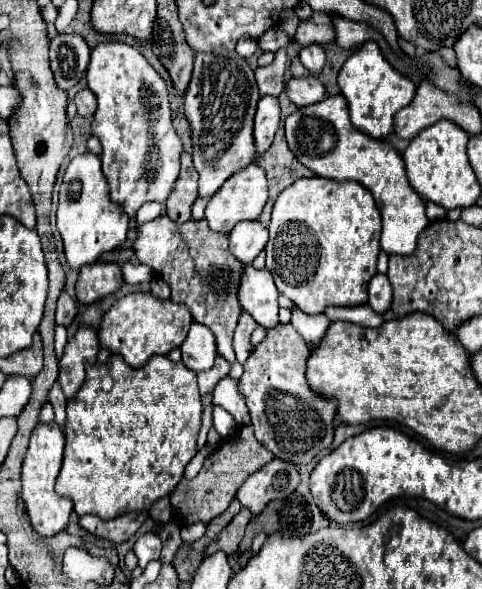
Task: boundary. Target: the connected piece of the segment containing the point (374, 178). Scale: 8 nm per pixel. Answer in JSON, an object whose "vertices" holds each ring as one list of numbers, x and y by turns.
{"vertices":[[332,95,310,107,296,109,286,117,286,141,294,157,304,163,314,175,334,181,354,179,364,185,376,199,382,213,380,247,388,255,412,255,418,235,428,225,426,201,410,187,404,171,404,161,386,141,370,139,360,133,348,115,348,103,342,95]]}

